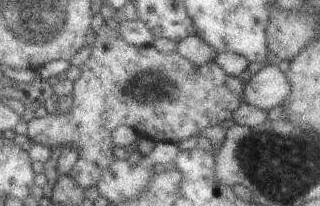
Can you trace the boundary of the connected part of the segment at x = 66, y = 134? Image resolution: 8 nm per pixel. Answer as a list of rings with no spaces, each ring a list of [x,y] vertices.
[[[104,20],[100,28],[95,32],[94,40],[91,43],[91,52],[80,67],[81,72],[79,77],[73,81],[71,87],[71,106],[66,113],[58,114],[53,117],[45,118],[32,118],[26,123],[26,137],[29,141],[34,144],[41,144],[44,147],[49,149],[60,147],[60,146],[74,146],[77,151],[78,159],[72,164],[70,171],[67,173],[75,182],[76,185],[79,185],[83,190],[86,190],[91,185],[94,185],[102,171],[113,163],[112,148],[113,143],[111,142],[111,133],[113,129],[116,129],[118,126],[132,128],[136,135],[144,136],[150,138],[153,142],[172,142],[177,144],[178,142],[192,137],[192,135],[199,135],[200,131],[208,126],[218,125],[222,120],[229,119],[231,113],[236,109],[241,103],[241,91],[243,82],[240,80],[239,76],[229,76],[224,73],[224,71],[214,62],[209,61],[200,65],[194,65],[191,61],[188,61],[186,58],[183,58],[181,55],[178,55],[176,51],[170,53],[162,53],[157,49],[154,49],[152,44],[145,46],[131,46],[128,45],[125,41],[122,41],[118,36],[116,36],[116,26],[117,20]]]

